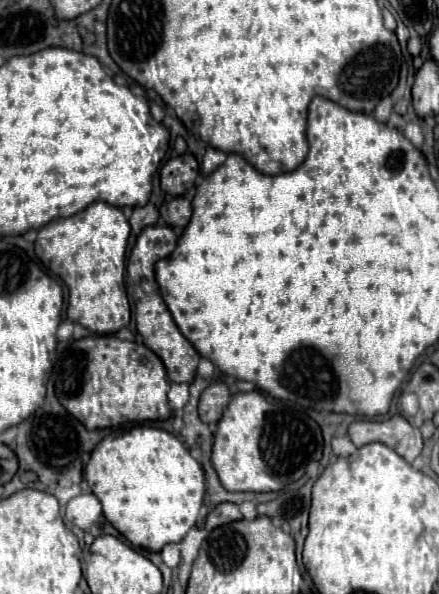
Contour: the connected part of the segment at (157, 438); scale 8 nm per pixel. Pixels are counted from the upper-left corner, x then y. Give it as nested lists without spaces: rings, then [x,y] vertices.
[[[133,426],[107,434],[91,452],[85,480],[103,504],[105,518],[133,546],[161,552],[169,542],[181,542],[197,522],[205,496],[205,476],[197,460],[173,434]]]

